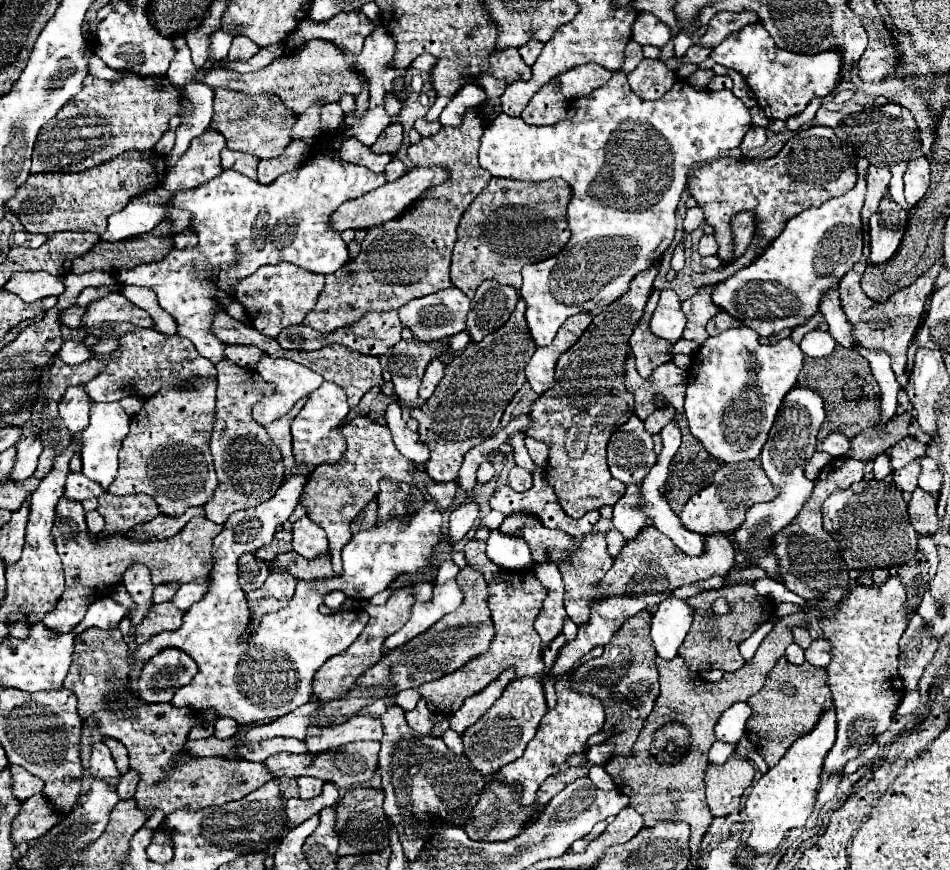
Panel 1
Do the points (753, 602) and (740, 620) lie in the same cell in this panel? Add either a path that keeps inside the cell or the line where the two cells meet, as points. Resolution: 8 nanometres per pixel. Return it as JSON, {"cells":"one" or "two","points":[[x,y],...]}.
{"cells":"one","points":[[750,613]]}

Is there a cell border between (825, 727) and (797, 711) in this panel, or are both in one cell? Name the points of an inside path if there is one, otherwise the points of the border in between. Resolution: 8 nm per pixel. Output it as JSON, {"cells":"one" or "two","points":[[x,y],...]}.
{"cells":"two","points":[[778,763],[780,758],[788,751],[788,748],[800,736],[810,732],[811,727],[816,725],[816,722],[819,720],[819,713],[833,705]]}

